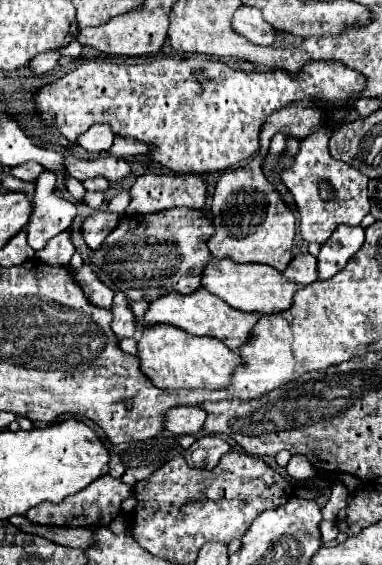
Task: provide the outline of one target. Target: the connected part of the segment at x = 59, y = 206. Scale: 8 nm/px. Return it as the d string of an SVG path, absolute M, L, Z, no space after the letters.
M48 170L42 172L36 180L36 192L32 200L34 212L26 228L28 244L34 250L42 250L50 238L72 224L76 216L76 204L64 198L64 194L58 190L56 176Z

